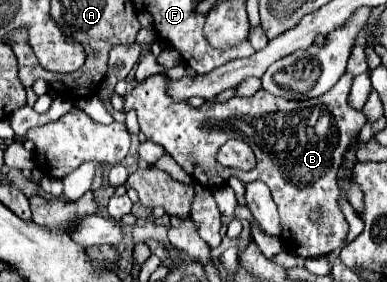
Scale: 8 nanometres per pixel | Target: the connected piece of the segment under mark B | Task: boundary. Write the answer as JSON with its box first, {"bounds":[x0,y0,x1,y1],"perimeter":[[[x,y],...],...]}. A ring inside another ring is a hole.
{"bounds":[125,71,365,259],"perimeter":[[[163,71],[135,85],[131,95],[125,97],[125,111],[135,109],[145,137],[161,145],[183,171],[203,187],[225,185],[231,175],[241,179],[243,185],[255,179],[267,183],[279,207],[283,223],[281,241],[285,249],[309,259],[339,249],[349,231],[347,219],[339,207],[341,193],[337,187],[337,169],[351,139],[365,125],[365,115],[347,103],[351,83],[353,75],[345,73],[333,91],[309,101],[277,99],[265,89],[259,89],[245,99],[233,97],[223,103],[205,101],[203,107],[191,107],[185,101],[171,99],[167,93],[167,73]],[[227,139],[241,139],[255,151],[255,169],[245,173],[217,165],[215,153]],[[313,211],[319,211],[323,221],[311,221]]]}

